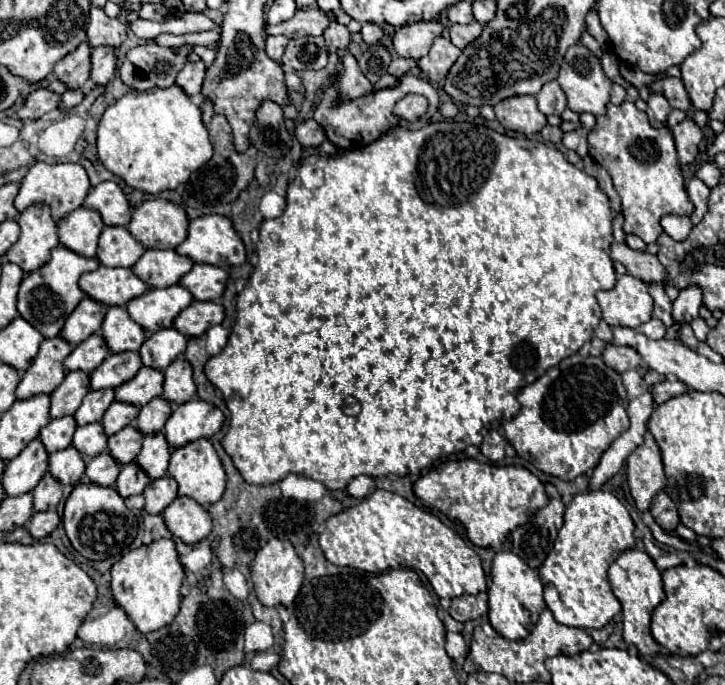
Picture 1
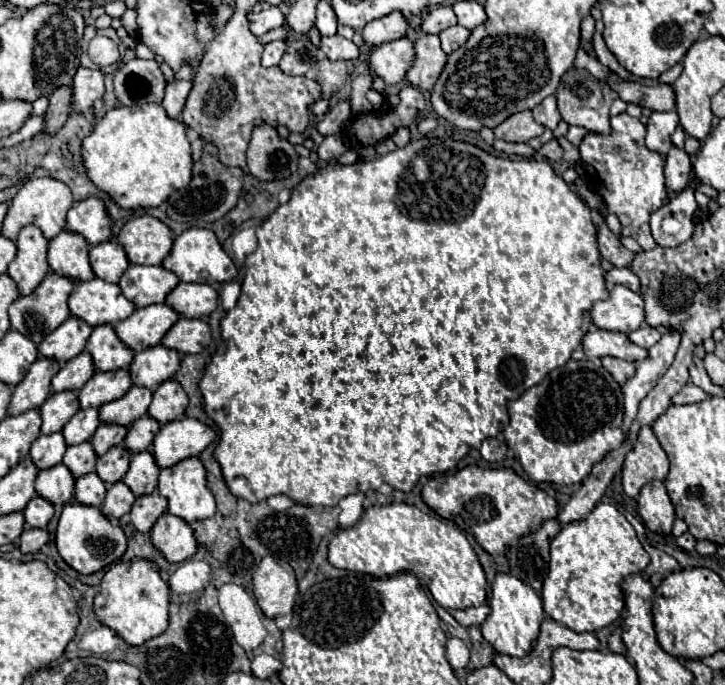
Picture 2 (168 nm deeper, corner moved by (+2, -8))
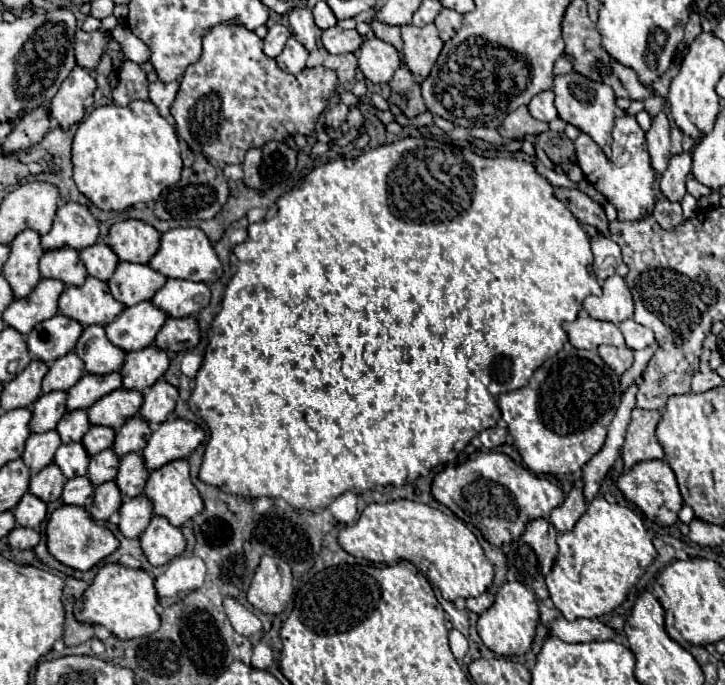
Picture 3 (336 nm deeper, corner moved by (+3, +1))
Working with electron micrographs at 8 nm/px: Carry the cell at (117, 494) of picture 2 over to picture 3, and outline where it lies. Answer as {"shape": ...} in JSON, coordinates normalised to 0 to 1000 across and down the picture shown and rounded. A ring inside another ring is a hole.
{"shape":[[[143,704],[143,707],[132,709],[130,733],[121,742],[121,750],[132,762],[146,762],[157,747],[163,747],[166,736],[168,736],[168,721],[160,712],[160,707],[157,704]]]}

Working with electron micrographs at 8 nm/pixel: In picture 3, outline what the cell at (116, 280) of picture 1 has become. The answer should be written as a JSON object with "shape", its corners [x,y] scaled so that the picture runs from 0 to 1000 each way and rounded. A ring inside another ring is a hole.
{"shape":[[[121,403],[110,420],[91,418],[80,438],[80,455],[110,470],[113,476],[127,476],[127,473],[146,476],[168,453],[171,447],[154,438],[149,415],[127,403]]]}

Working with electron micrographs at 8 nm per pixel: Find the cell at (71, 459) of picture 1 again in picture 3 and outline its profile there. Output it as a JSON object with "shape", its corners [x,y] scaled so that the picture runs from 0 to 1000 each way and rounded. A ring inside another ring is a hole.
{"shape":[[[69,677],[41,698],[39,718],[55,727],[58,733],[77,733],[86,724],[86,712],[88,712],[88,695],[83,683],[77,683],[77,677]]]}

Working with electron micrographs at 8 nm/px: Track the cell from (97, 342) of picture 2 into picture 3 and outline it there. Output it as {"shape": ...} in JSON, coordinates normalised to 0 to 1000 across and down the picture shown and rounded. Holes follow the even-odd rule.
{"shape":[[[116,479],[102,511],[116,528],[116,537],[124,546],[135,546],[135,549],[163,543],[174,520],[146,493],[143,479]]]}

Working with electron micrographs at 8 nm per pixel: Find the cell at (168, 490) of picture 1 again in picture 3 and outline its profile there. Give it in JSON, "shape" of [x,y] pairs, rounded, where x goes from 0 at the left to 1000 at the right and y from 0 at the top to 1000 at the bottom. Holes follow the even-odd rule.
{"shape":[[[201,724],[171,727],[166,739],[166,762],[163,771],[174,785],[190,785],[210,759],[210,736],[204,736]]]}

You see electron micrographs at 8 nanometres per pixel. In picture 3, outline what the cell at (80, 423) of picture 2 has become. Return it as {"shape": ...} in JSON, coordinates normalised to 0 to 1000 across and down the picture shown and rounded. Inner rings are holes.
{"shape":[[[94,601],[80,616],[77,631],[83,634],[86,648],[97,648],[97,645],[110,645],[113,636],[121,631],[121,625],[124,625],[124,616],[119,601]]]}

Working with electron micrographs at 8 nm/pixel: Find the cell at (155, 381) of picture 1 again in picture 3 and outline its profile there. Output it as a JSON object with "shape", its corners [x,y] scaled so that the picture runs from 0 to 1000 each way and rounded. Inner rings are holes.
{"shape":[[[163,566],[157,572],[152,572],[149,578],[138,581],[119,601],[121,601],[124,619],[166,628],[174,613],[179,613],[190,604],[193,593],[196,593],[196,575],[193,572]]]}

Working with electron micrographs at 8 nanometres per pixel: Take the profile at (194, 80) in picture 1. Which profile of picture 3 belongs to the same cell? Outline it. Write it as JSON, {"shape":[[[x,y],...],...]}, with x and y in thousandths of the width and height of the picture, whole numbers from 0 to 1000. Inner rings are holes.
{"shape":[[[246,117],[232,120],[232,123],[226,123],[226,120],[212,120],[212,123],[204,126],[204,137],[207,137],[204,146],[218,158],[221,169],[226,169],[229,175],[234,175],[234,155],[237,155],[237,149],[240,149],[240,143],[243,143],[246,126],[248,126]]]}

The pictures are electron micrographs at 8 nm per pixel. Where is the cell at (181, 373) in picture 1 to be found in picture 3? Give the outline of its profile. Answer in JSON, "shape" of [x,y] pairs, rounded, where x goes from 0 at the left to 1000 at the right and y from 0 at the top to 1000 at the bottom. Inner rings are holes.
{"shape":[[[221,552],[210,566],[199,572],[199,587],[193,593],[193,610],[207,619],[223,619],[240,601],[246,584],[246,569]]]}

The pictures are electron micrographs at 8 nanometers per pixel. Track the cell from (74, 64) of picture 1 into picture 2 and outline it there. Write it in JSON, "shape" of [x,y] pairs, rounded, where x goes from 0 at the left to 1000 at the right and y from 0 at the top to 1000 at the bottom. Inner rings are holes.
{"shape":[[[98,124],[79,127],[70,142],[68,142],[68,159],[62,165],[62,194],[76,194],[79,188],[87,185],[98,165],[98,150],[101,150],[101,130]]]}

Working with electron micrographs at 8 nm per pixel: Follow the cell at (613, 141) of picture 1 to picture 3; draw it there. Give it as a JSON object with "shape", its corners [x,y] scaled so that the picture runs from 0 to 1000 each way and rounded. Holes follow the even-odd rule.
{"shape":[[[855,166],[850,172],[847,184],[847,207],[844,207],[844,225],[836,228],[830,216],[806,193],[792,204],[794,213],[794,239],[803,245],[808,263],[836,286],[841,298],[852,307],[855,321],[886,321],[888,315],[899,312],[902,304],[902,251],[891,216],[888,193],[883,190],[874,169]]]}

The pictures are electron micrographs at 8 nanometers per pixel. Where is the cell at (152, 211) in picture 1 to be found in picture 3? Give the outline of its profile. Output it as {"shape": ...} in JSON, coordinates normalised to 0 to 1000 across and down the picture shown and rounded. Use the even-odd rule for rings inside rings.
{"shape":[[[171,321],[152,333],[149,359],[166,382],[201,385],[221,362],[221,342],[212,330],[193,321]]]}

